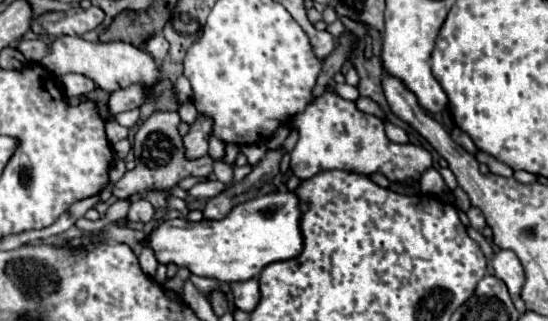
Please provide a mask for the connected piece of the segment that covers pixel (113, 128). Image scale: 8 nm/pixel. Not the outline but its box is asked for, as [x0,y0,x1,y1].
[107,123,127,143]

